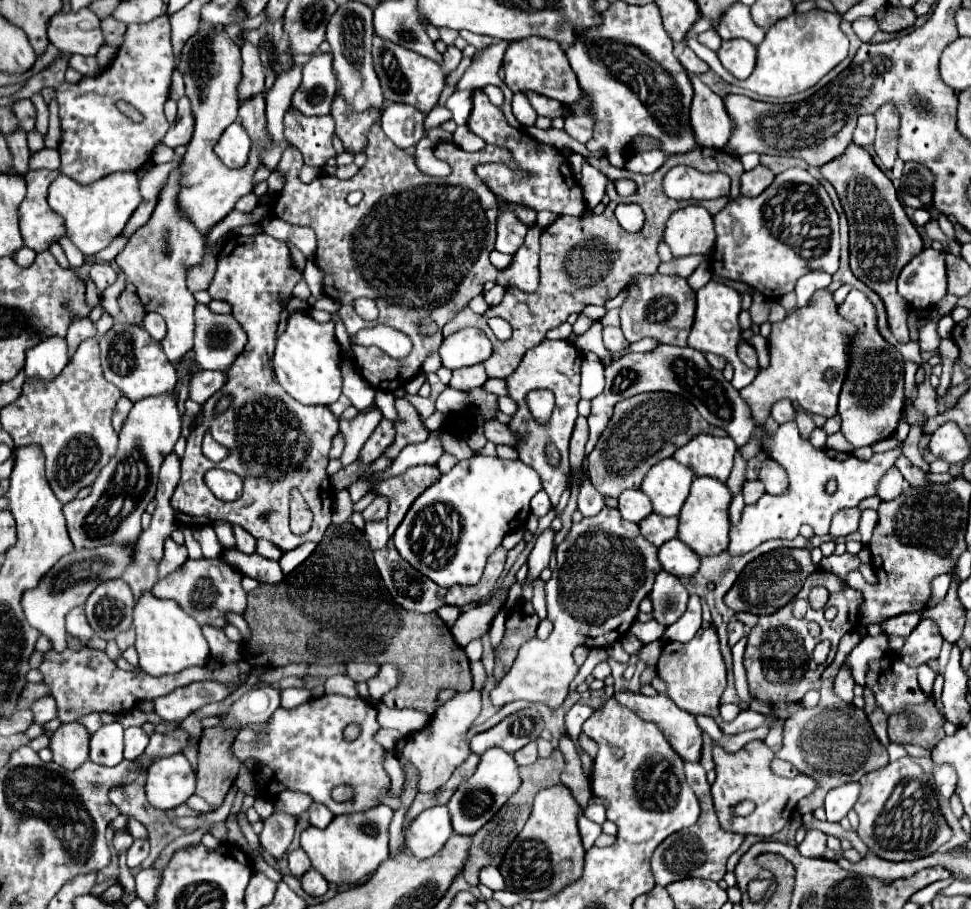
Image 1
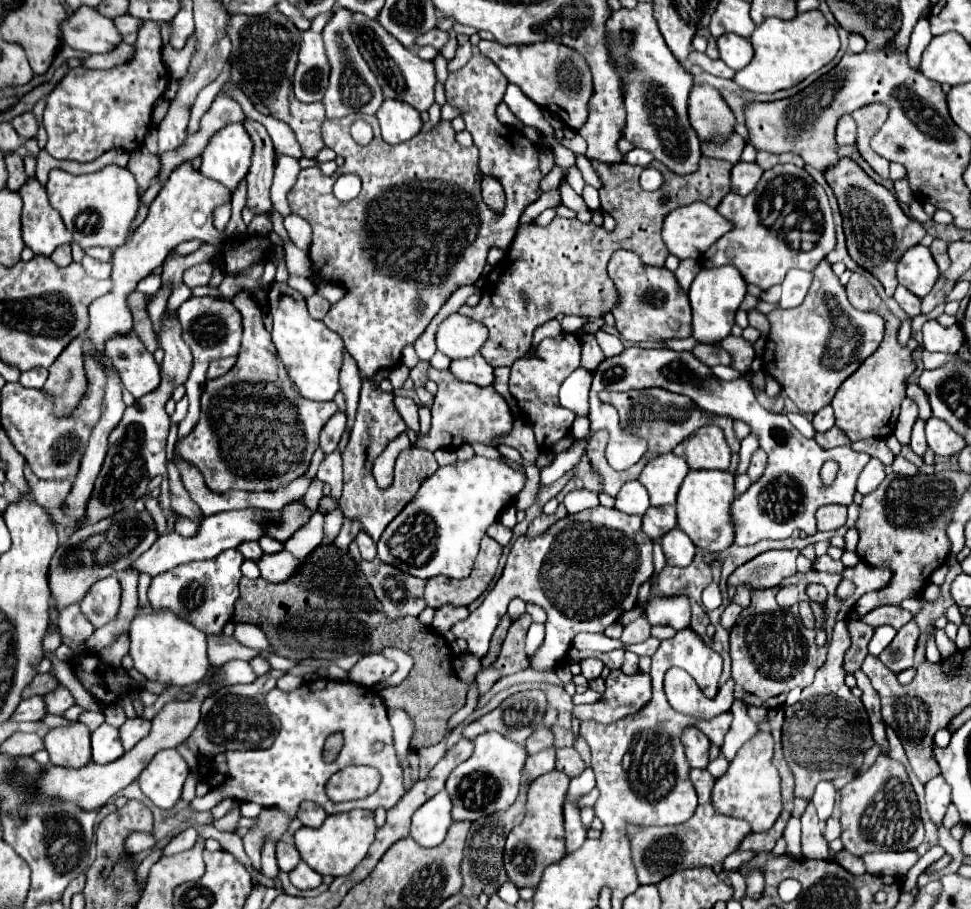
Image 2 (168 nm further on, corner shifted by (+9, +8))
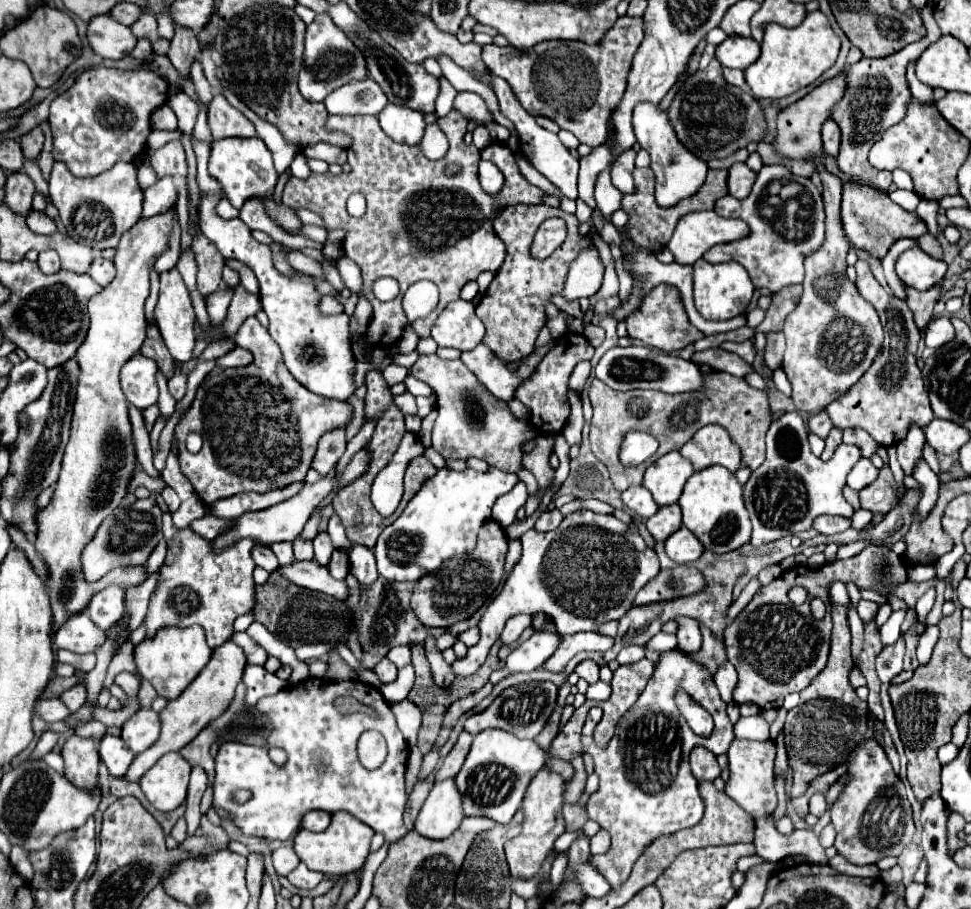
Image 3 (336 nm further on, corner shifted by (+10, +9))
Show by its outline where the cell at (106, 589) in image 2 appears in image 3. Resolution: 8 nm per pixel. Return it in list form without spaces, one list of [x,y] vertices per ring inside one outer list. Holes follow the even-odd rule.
[[[119,585],[105,587],[103,591],[97,591],[91,603],[87,605],[87,615],[99,629],[107,631],[113,623],[117,623],[123,617],[125,613],[123,599],[125,599],[123,587]]]

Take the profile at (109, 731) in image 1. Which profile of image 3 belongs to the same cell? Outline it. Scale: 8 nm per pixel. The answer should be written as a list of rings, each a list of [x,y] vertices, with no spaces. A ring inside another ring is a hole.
[[[105,733],[99,741],[99,757],[113,777],[123,777],[127,767],[135,759],[135,753],[123,743],[121,737]]]

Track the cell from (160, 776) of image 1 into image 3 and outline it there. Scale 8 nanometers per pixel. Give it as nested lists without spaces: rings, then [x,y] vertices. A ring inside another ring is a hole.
[[[179,753],[163,755],[139,781],[147,801],[159,811],[177,809],[187,795],[191,765]]]

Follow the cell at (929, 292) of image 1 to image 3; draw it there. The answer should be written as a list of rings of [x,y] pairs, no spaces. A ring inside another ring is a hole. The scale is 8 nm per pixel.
[[[919,247],[905,251],[897,259],[897,275],[907,287],[913,287],[917,291],[927,291],[929,287],[933,287],[943,279],[945,271],[945,261],[929,257],[925,251],[919,251]]]

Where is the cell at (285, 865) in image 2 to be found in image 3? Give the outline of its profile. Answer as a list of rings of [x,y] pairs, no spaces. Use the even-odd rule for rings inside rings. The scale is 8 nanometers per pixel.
[[[283,845],[283,847],[275,849],[271,857],[273,857],[273,867],[279,875],[287,875],[299,865],[299,857],[293,851],[293,847],[289,847],[289,845]]]

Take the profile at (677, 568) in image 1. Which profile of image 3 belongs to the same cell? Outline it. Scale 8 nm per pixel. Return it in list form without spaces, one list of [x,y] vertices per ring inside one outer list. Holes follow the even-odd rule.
[[[687,527],[677,529],[673,535],[669,535],[665,539],[665,551],[667,551],[669,559],[673,559],[679,565],[693,563],[695,559],[699,559],[703,549],[705,547],[701,545],[701,541]]]

